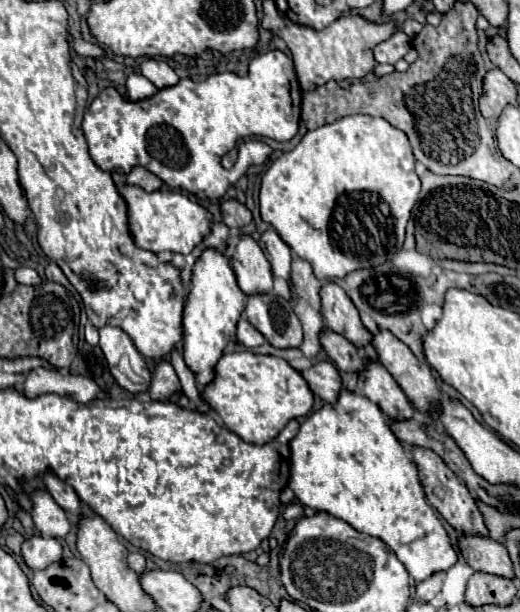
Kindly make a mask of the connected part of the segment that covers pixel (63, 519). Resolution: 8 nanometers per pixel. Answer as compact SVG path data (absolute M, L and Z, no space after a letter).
M35 490L33 492L33 506L31 516L35 522L35 528L51 538L65 538L69 532L69 520L65 510L51 498L47 490Z

